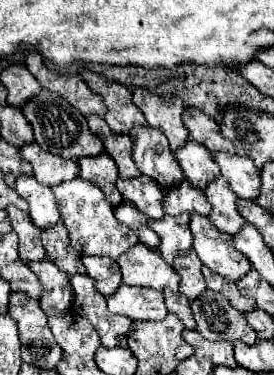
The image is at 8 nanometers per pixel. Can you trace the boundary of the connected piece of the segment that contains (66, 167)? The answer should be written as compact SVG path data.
M36 142L22 146L20 154L22 154L22 158L26 158L32 164L36 180L42 186L48 186L48 188L54 188L60 182L74 180L80 174L76 162L58 158L58 156L54 156L50 152L44 152Z

